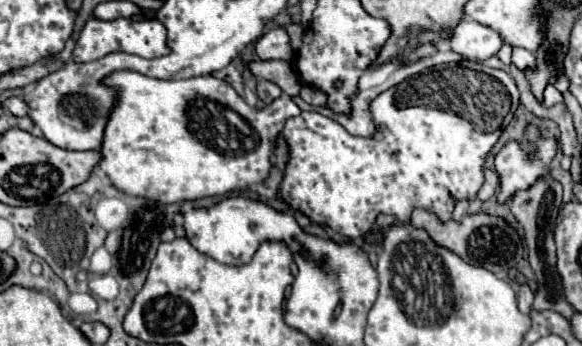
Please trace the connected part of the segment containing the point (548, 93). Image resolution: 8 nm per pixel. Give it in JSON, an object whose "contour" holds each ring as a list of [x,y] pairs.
{"contour":[[[547,86],[545,88],[545,94],[543,94],[543,106],[549,108],[549,106],[555,106],[559,102],[563,102],[563,96],[557,92],[555,86]]]}

